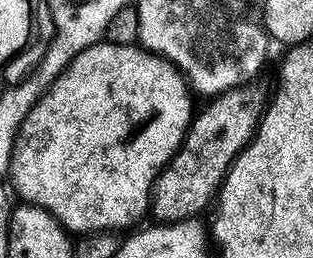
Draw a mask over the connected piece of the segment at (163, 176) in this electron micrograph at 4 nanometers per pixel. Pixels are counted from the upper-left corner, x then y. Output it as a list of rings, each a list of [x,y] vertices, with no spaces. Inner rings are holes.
[[[253,83],[228,89],[227,92],[214,96],[205,110],[198,112],[185,133],[185,142],[157,177],[151,198],[151,213],[158,222],[172,223],[196,218],[205,208],[210,208],[229,168],[236,157],[253,140],[262,112],[267,104],[264,97]]]

